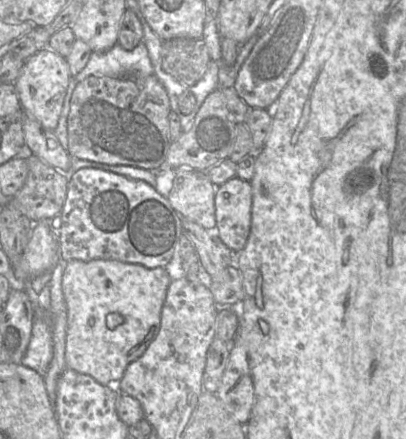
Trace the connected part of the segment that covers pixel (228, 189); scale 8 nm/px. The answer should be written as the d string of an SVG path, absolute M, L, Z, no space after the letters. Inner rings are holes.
M238 176L216 187L215 217L217 234L234 253L247 242L252 213L252 188Z

